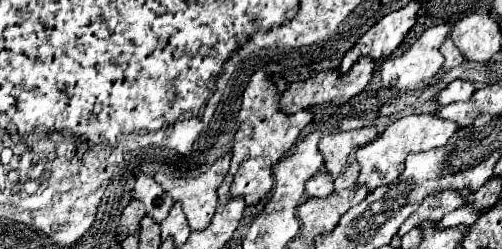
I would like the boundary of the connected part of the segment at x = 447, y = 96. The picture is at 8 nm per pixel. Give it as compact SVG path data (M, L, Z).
M456 79L444 91L440 91L438 103L448 105L448 103L456 103L456 101L468 101L468 99L472 99L474 91L476 91L476 85L472 81Z

